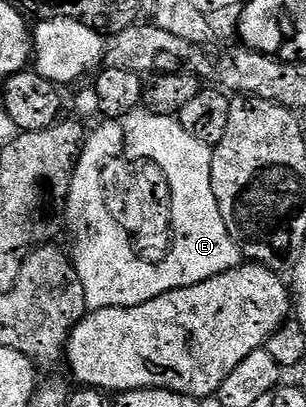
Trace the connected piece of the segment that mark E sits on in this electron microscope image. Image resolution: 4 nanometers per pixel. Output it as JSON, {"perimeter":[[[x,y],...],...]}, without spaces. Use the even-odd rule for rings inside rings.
{"perimeter":[[[138,109],[133,111],[123,120],[125,129],[125,151],[136,151],[143,153],[144,156],[150,156],[152,160],[156,160],[157,163],[161,163],[165,171],[168,171],[166,175],[167,194],[169,193],[169,207],[173,210],[173,248],[169,251],[169,256],[166,259],[161,260],[159,263],[148,263],[148,260],[144,258],[140,261],[123,261],[121,259],[133,259],[133,257],[123,257],[123,255],[109,255],[109,249],[107,249],[107,217],[109,215],[101,215],[100,209],[107,208],[106,197],[105,197],[105,186],[102,182],[97,181],[97,166],[93,161],[93,145],[88,140],[85,140],[84,149],[81,151],[80,160],[77,162],[76,171],[72,177],[71,189],[68,191],[68,201],[65,206],[65,225],[66,228],[73,232],[73,251],[71,250],[71,258],[74,263],[76,271],[79,273],[80,280],[83,281],[84,285],[84,299],[85,306],[88,310],[98,311],[103,308],[131,308],[138,307],[141,304],[145,304],[149,300],[154,300],[155,297],[162,296],[165,292],[173,292],[175,289],[179,288],[189,288],[191,285],[199,285],[203,281],[207,281],[211,277],[219,277],[219,273],[227,273],[231,269],[242,266],[243,256],[239,245],[231,237],[231,233],[227,233],[227,225],[223,221],[223,213],[219,213],[219,201],[215,201],[215,189],[211,185],[211,161],[213,160],[213,148],[209,147],[203,141],[199,141],[191,133],[187,133],[187,129],[183,129],[180,126],[173,125],[173,127],[149,127],[145,131],[145,118],[147,118],[146,112],[144,110]],[[90,214],[89,219],[93,221],[99,221],[101,217],[101,227],[95,227],[95,229],[101,230],[101,233],[91,233],[91,230],[85,229],[85,217]]]}

